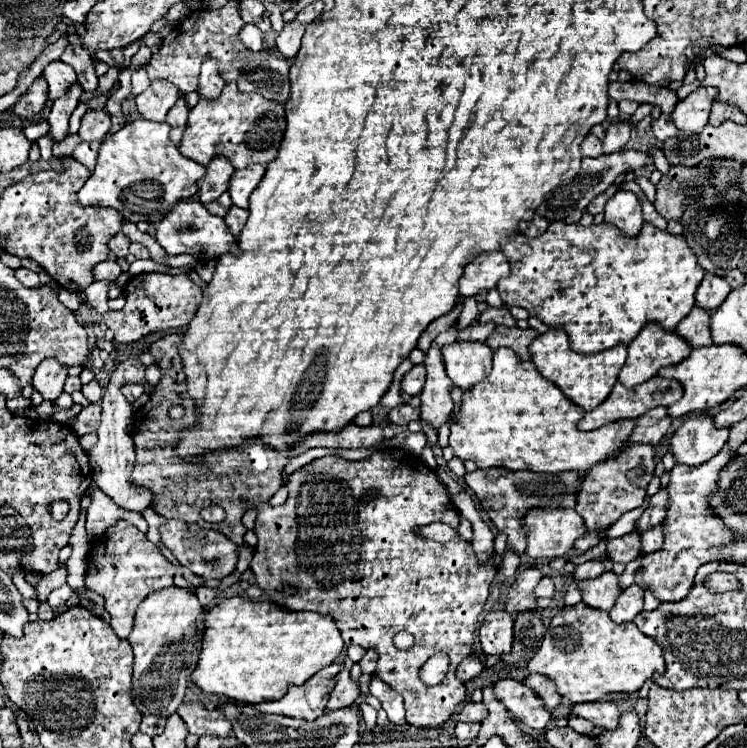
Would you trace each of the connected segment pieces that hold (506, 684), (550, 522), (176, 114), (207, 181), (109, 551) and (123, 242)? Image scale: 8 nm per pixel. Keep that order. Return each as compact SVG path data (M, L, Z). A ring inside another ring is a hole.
M515 679L497 681L495 697L499 697L499 701L511 711L511 715L515 719L529 725L531 729L541 731L551 721L551 711L545 709L539 695L531 687L519 683Z
M535 509L535 513L527 513L525 527L527 531L527 555L531 559L553 559L563 557L573 543L587 533L587 527L575 509L553 509L551 513L543 513L543 509Z
M179 97L179 101L175 103L175 107L171 109L171 113L167 115L167 123L171 125L171 141L179 147L181 145L181 137L183 137L183 131L185 131L185 125L187 125L187 105L185 105L185 99Z
M215 157L207 165L205 177L197 183L199 185L199 201L211 203L211 201L219 199L219 195L227 191L227 185L229 185L233 171L235 171L233 165L225 157Z
M117 521L115 525L107 527L101 537L91 541L85 587L105 599L105 609L111 615L111 629L121 639L127 639L127 633L131 631L137 605L149 593L171 587L173 577L175 565L171 565L151 541L133 541L133 525L127 521Z
M117 233L111 241L109 241L109 249L117 255L117 257L127 257L129 255L129 237L125 237L123 233Z

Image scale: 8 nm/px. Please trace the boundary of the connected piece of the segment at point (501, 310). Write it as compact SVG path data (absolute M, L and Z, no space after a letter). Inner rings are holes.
M487 307L481 317L479 317L479 323L489 323L493 321L495 325L505 325L505 327L513 327L515 325L515 319L509 311L509 307Z

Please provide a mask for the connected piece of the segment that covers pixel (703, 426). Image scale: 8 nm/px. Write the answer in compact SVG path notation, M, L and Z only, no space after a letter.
M695 415L675 431L669 451L681 465L703 465L721 451L727 439L729 429L715 429L711 417Z

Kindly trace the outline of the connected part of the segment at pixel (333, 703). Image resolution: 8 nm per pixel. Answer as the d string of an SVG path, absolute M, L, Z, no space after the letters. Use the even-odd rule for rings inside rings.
M343 669L343 671L337 675L335 689L333 689L331 695L329 695L329 701L327 701L327 713L335 711L335 709L351 707L359 697L361 697L359 685L351 679L349 669Z

